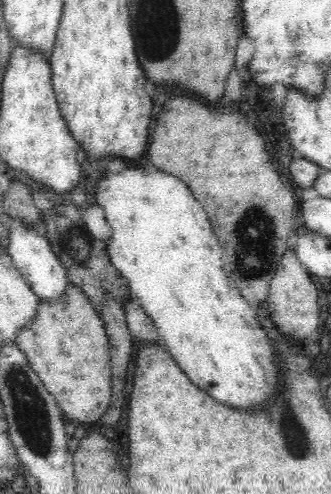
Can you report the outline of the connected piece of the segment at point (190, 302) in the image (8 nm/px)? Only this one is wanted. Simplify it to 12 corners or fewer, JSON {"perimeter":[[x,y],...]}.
{"perimeter":[[97,184],[114,268],[184,374],[269,398],[273,345],[189,188]]}

